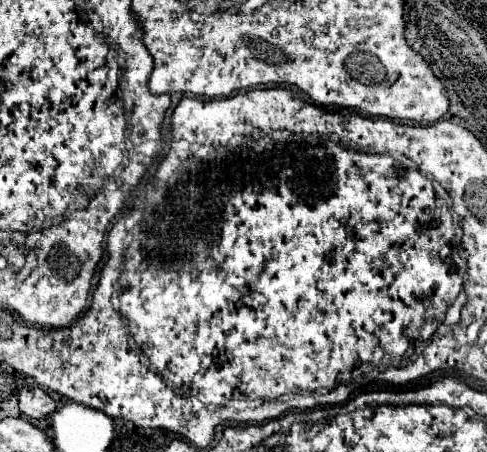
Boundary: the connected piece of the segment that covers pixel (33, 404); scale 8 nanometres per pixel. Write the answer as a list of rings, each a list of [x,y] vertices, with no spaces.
[[[22,388],[20,390],[20,410],[34,420],[44,420],[56,410],[56,402],[42,388]]]

